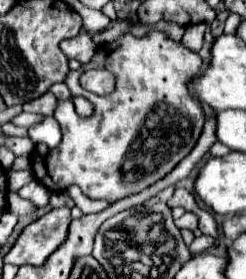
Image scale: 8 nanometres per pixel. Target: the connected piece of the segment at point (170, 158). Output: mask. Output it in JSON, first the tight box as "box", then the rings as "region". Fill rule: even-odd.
{"box":[33,32,205,202],"region":[[[149,32],[143,38],[137,38],[133,34],[123,34],[117,40],[99,46],[93,60],[89,64],[83,64],[79,70],[71,70],[65,80],[65,84],[71,90],[71,96],[85,96],[95,104],[95,114],[85,120],[77,116],[73,108],[73,100],[65,100],[57,104],[53,116],[61,126],[63,138],[57,148],[45,152],[45,156],[41,158],[43,166],[37,166],[35,160],[33,172],[37,180],[43,182],[51,192],[59,192],[71,184],[77,184],[89,198],[115,202],[119,198],[125,198],[127,194],[135,194],[151,186],[151,182],[157,182],[159,178],[169,174],[169,170],[173,170],[173,166],[177,166],[193,150],[203,130],[205,112],[201,108],[201,102],[189,92],[189,82],[201,72],[201,64],[203,60],[199,54],[191,52],[183,44],[173,42],[163,32]],[[89,68],[107,68],[115,72],[119,78],[119,88],[115,88],[107,96],[97,96],[93,92],[83,90],[79,86],[79,76]]]}

